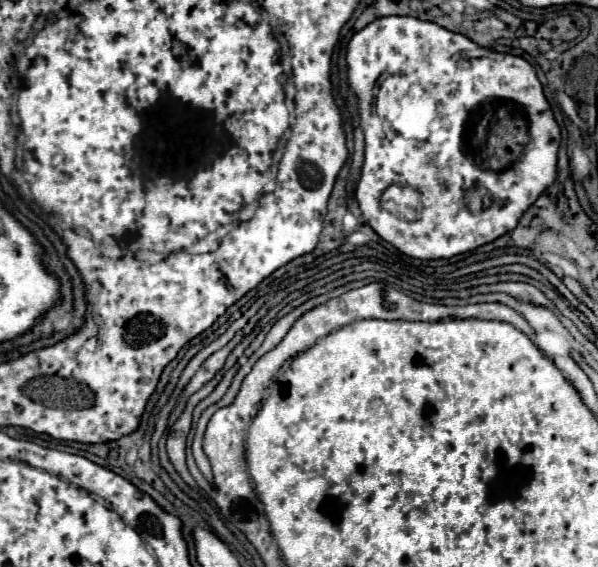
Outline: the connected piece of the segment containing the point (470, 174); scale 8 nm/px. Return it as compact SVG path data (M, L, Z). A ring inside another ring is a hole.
M387 16L359 30L347 48L349 86L371 84L363 90L355 90L365 132L365 164L355 198L363 220L385 242L421 260L451 258L507 234L557 176L561 132L547 98L541 98L543 86L537 82L535 68L513 54L505 54L503 60L491 60L487 56L471 58L469 68L461 68L459 60L465 50L459 50L455 42L473 46L463 34L449 32L433 22L411 16ZM491 96L525 106L531 124L531 144L525 154L511 168L497 174L481 172L463 152L467 114ZM393 122L401 122L401 132L393 128ZM477 180L489 190L491 210L489 206L481 206L481 210L473 214L469 212L465 190L473 190L473 182ZM391 184L405 184L419 190L423 202L419 220L401 220L381 208L379 198Z

